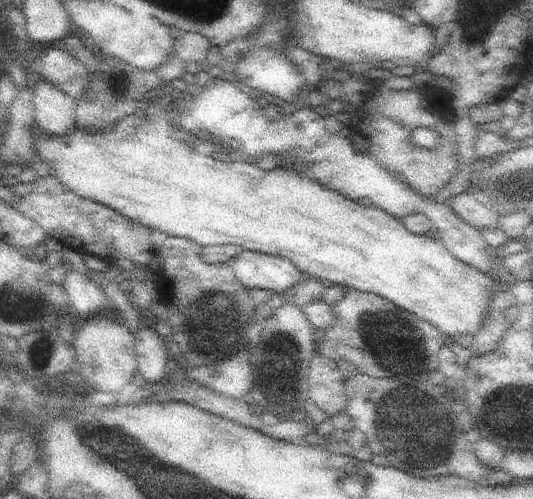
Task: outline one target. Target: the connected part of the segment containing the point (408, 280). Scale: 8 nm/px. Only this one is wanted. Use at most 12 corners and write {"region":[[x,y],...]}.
{"region":[[155,103],[36,137],[72,192],[283,256],[474,335],[498,286],[289,163],[173,137]]}

